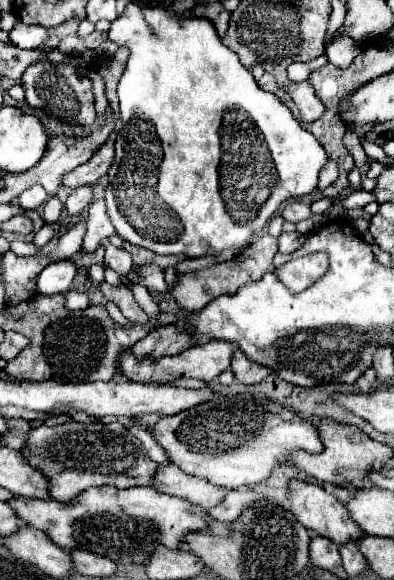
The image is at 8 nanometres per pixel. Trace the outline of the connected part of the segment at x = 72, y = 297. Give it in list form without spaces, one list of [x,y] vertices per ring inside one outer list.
[[[68,291],[66,293],[66,309],[70,311],[78,311],[78,309],[86,309],[90,305],[88,295],[80,293],[80,291]]]

